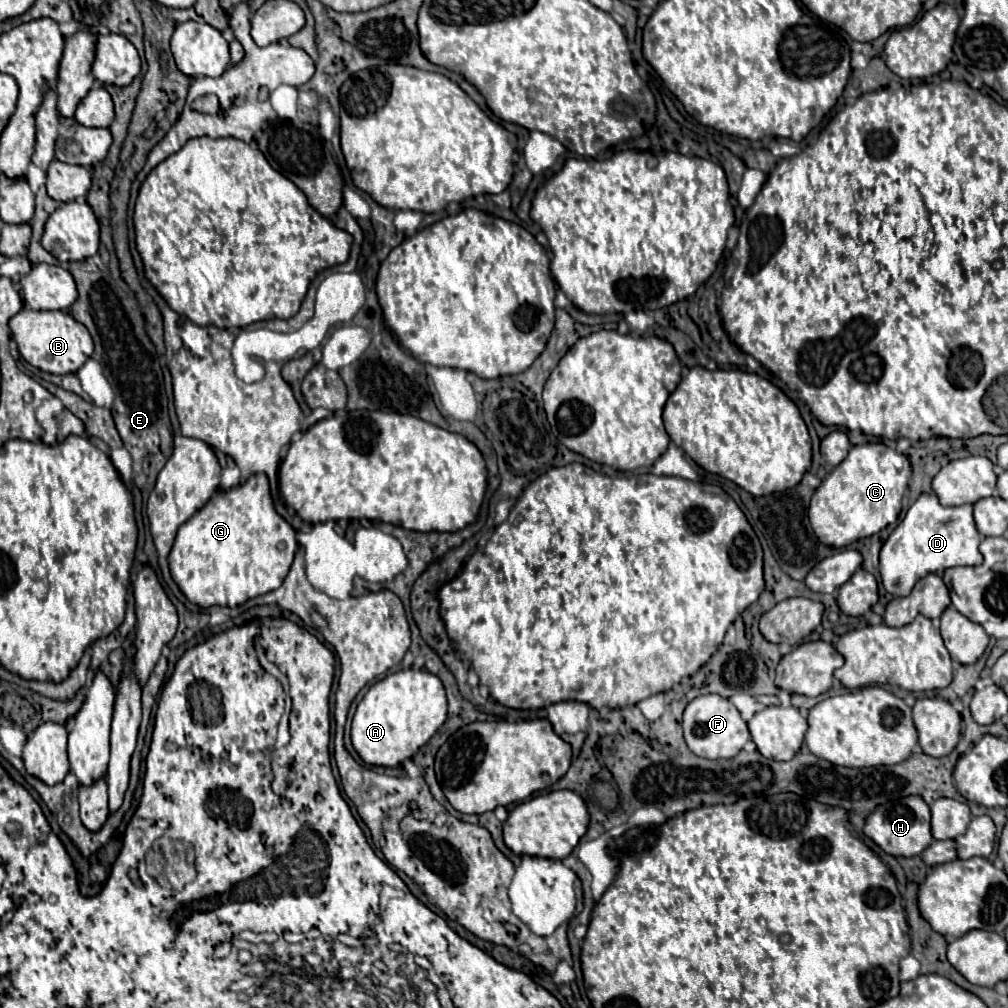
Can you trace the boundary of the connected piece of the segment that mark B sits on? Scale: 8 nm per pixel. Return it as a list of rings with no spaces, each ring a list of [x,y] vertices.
[[[22,308],[8,322],[10,334],[18,344],[18,350],[26,362],[50,372],[50,374],[72,374],[92,356],[92,336],[84,324],[76,322],[68,312],[60,310],[30,310]]]

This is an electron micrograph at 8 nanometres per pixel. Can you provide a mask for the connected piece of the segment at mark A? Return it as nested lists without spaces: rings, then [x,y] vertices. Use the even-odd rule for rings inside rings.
[[[400,670],[372,684],[352,720],[352,745],[370,766],[398,766],[414,756],[446,720],[446,692],[438,676]]]

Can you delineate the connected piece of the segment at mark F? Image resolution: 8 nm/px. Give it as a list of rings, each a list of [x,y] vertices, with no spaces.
[[[706,694],[706,696],[694,698],[684,710],[682,728],[684,728],[684,740],[686,740],[688,748],[696,756],[708,758],[708,760],[720,760],[720,758],[736,756],[736,752],[740,752],[742,746],[750,738],[748,726],[742,720],[736,706],[732,702],[728,702],[726,698],[716,696],[716,694]]]

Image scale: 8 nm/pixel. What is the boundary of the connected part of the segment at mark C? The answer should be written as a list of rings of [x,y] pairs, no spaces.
[[[882,442],[852,446],[846,460],[822,480],[810,500],[808,518],[814,534],[822,544],[832,548],[844,548],[856,540],[878,534],[896,522],[910,476],[910,460],[894,448]]]

